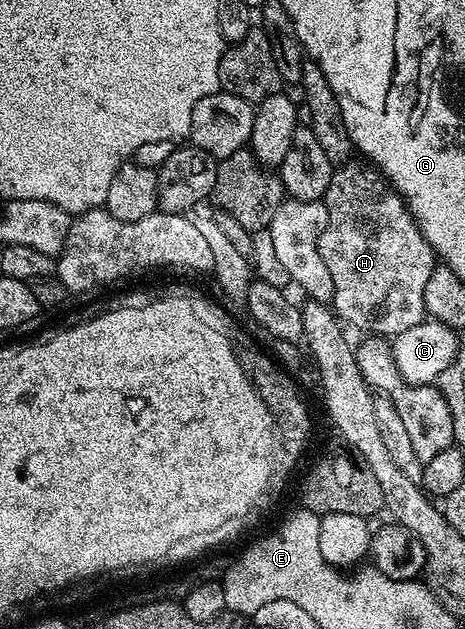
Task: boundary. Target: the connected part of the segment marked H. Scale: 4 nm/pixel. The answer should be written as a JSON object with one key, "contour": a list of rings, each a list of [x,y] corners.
{"contour":[[[345,162],[334,171],[331,186],[327,186],[323,197],[328,224],[317,248],[334,282],[331,301],[334,313],[346,325],[362,328],[365,334],[392,338],[426,319],[425,287],[435,267],[435,253],[418,230],[415,217],[397,189],[372,164],[360,163]]]}

